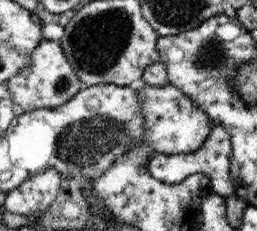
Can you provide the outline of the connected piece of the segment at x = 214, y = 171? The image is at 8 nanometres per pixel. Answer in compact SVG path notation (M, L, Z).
M209 117L210 133L205 139L203 146L193 152L183 152L175 154L155 153L147 157L145 168L149 175L163 182L164 184L179 184L185 177L196 173L201 173L209 178L209 193L210 195L219 195L224 199L228 199L235 194L235 188L231 181L230 161L232 156L232 147L227 131L218 121Z

